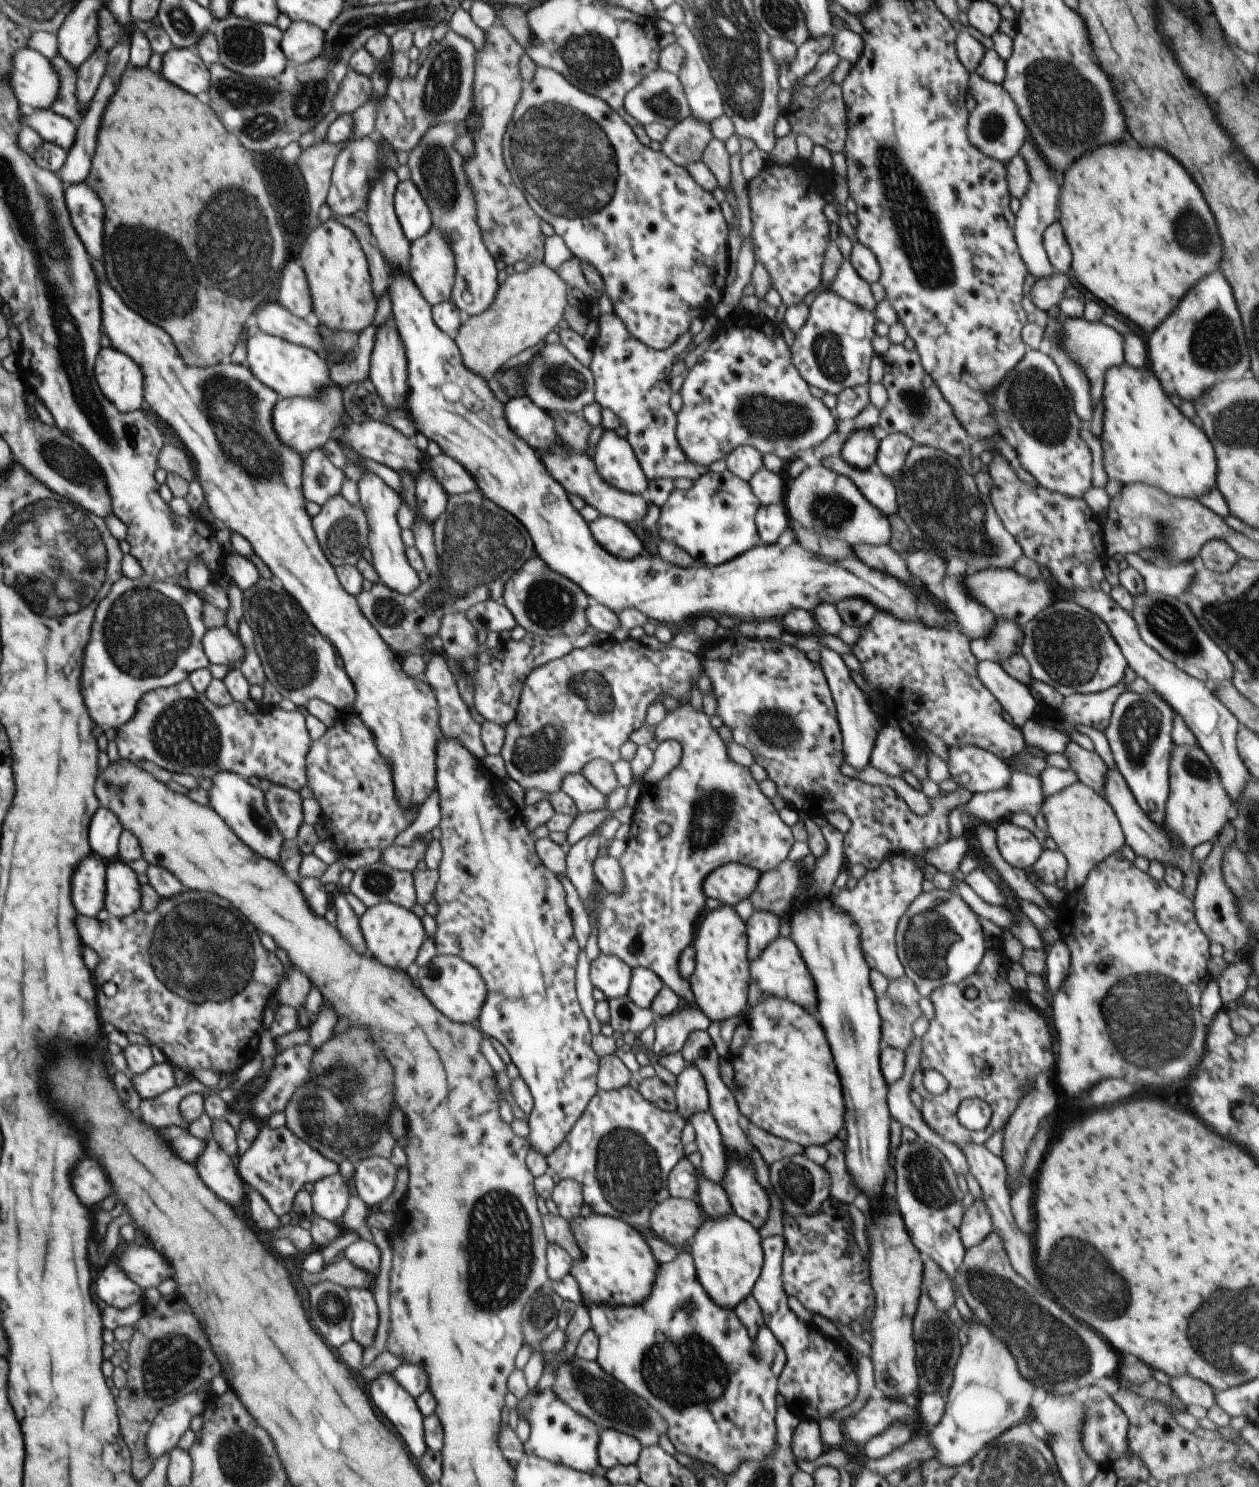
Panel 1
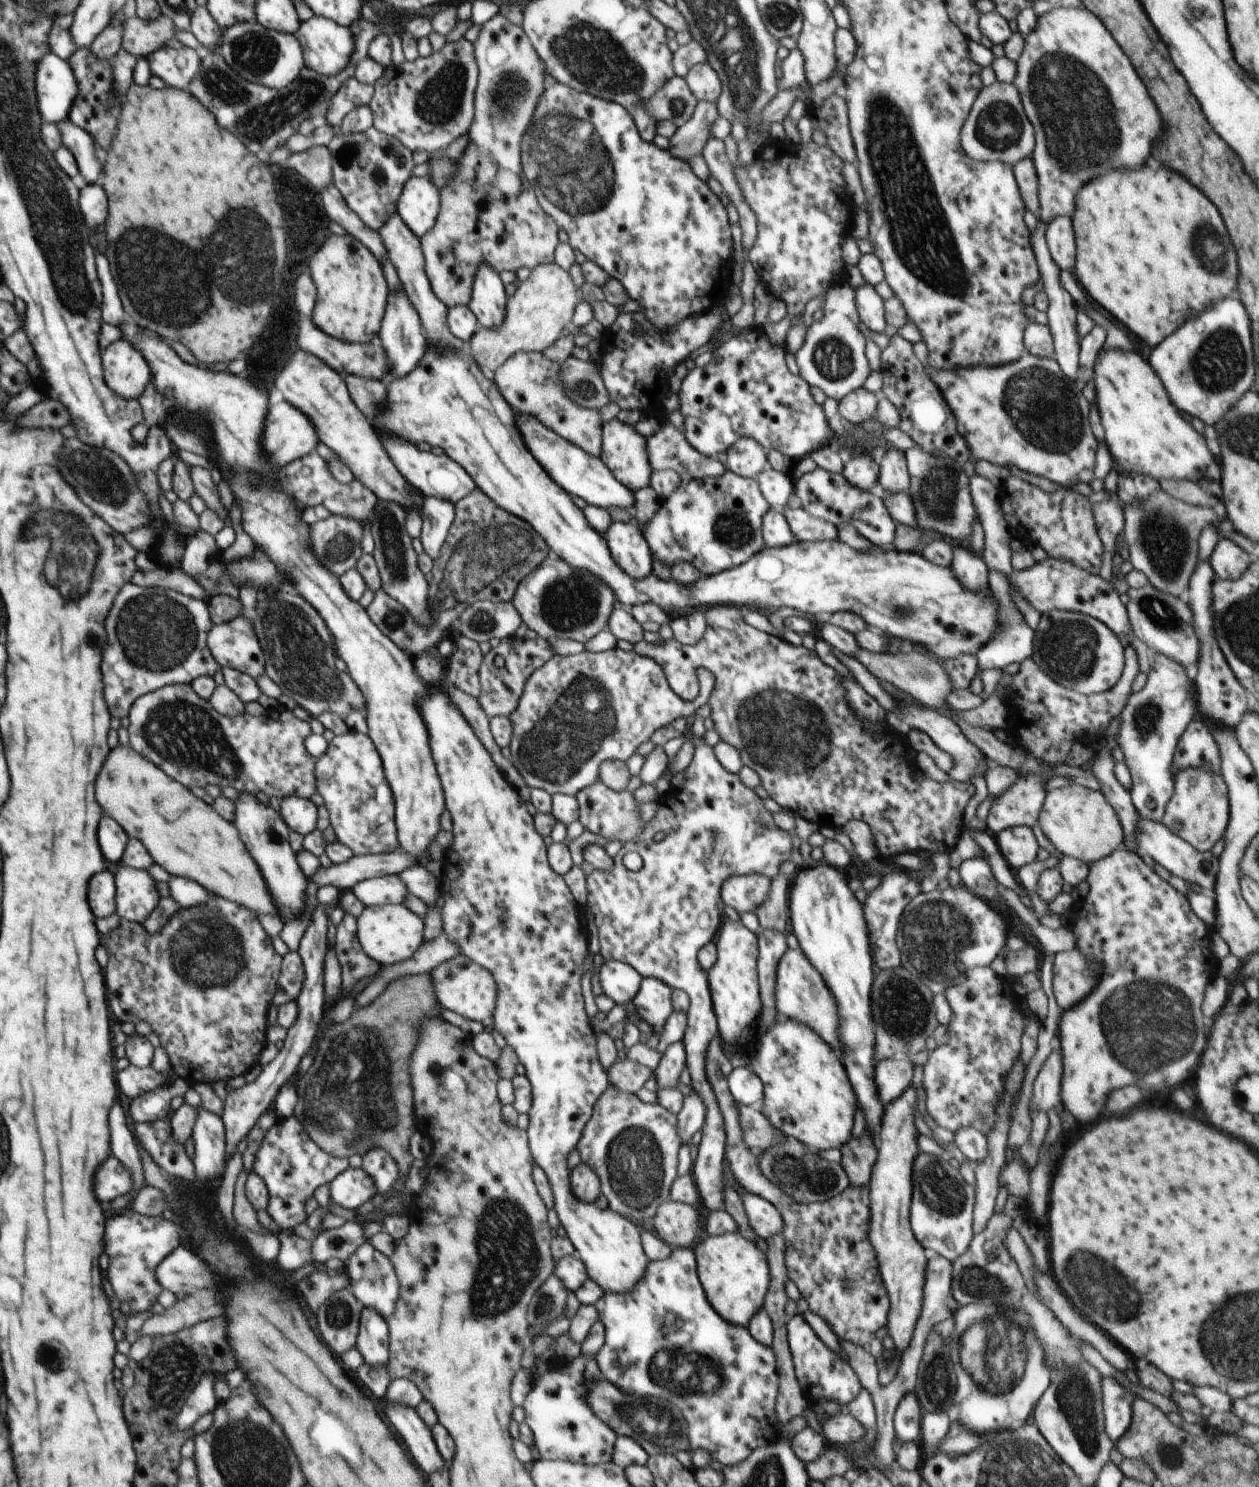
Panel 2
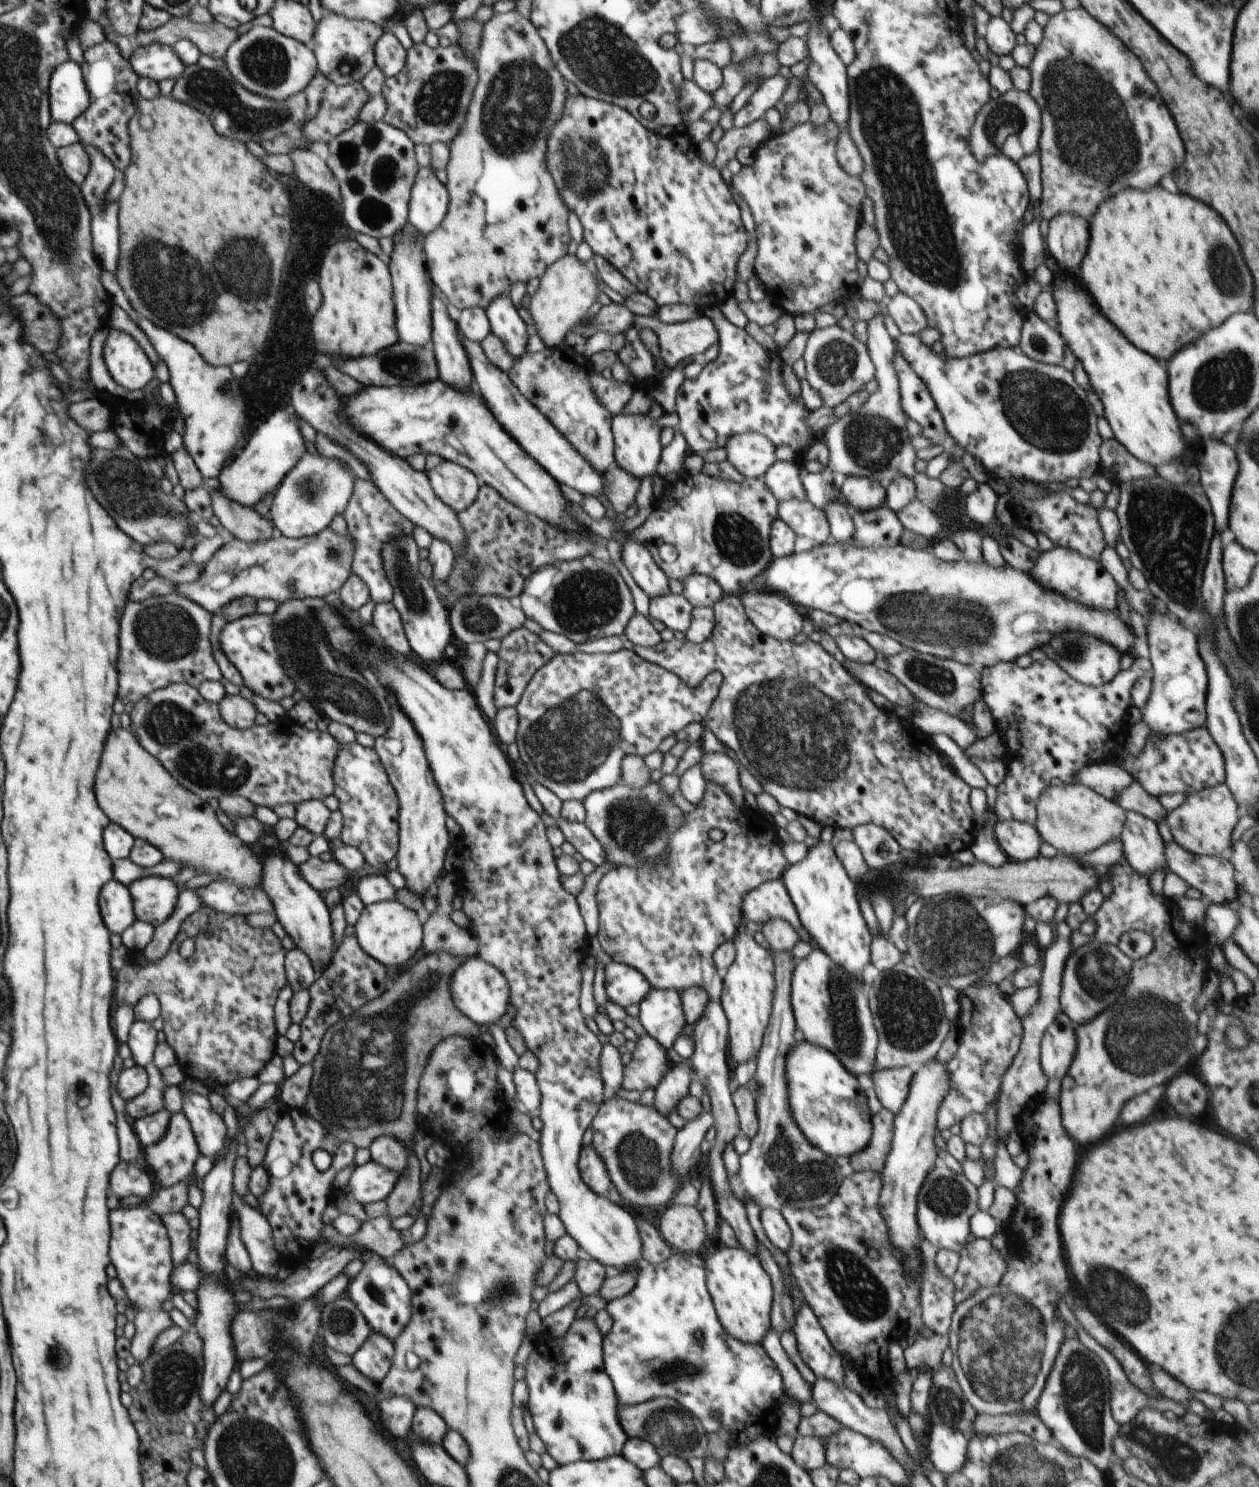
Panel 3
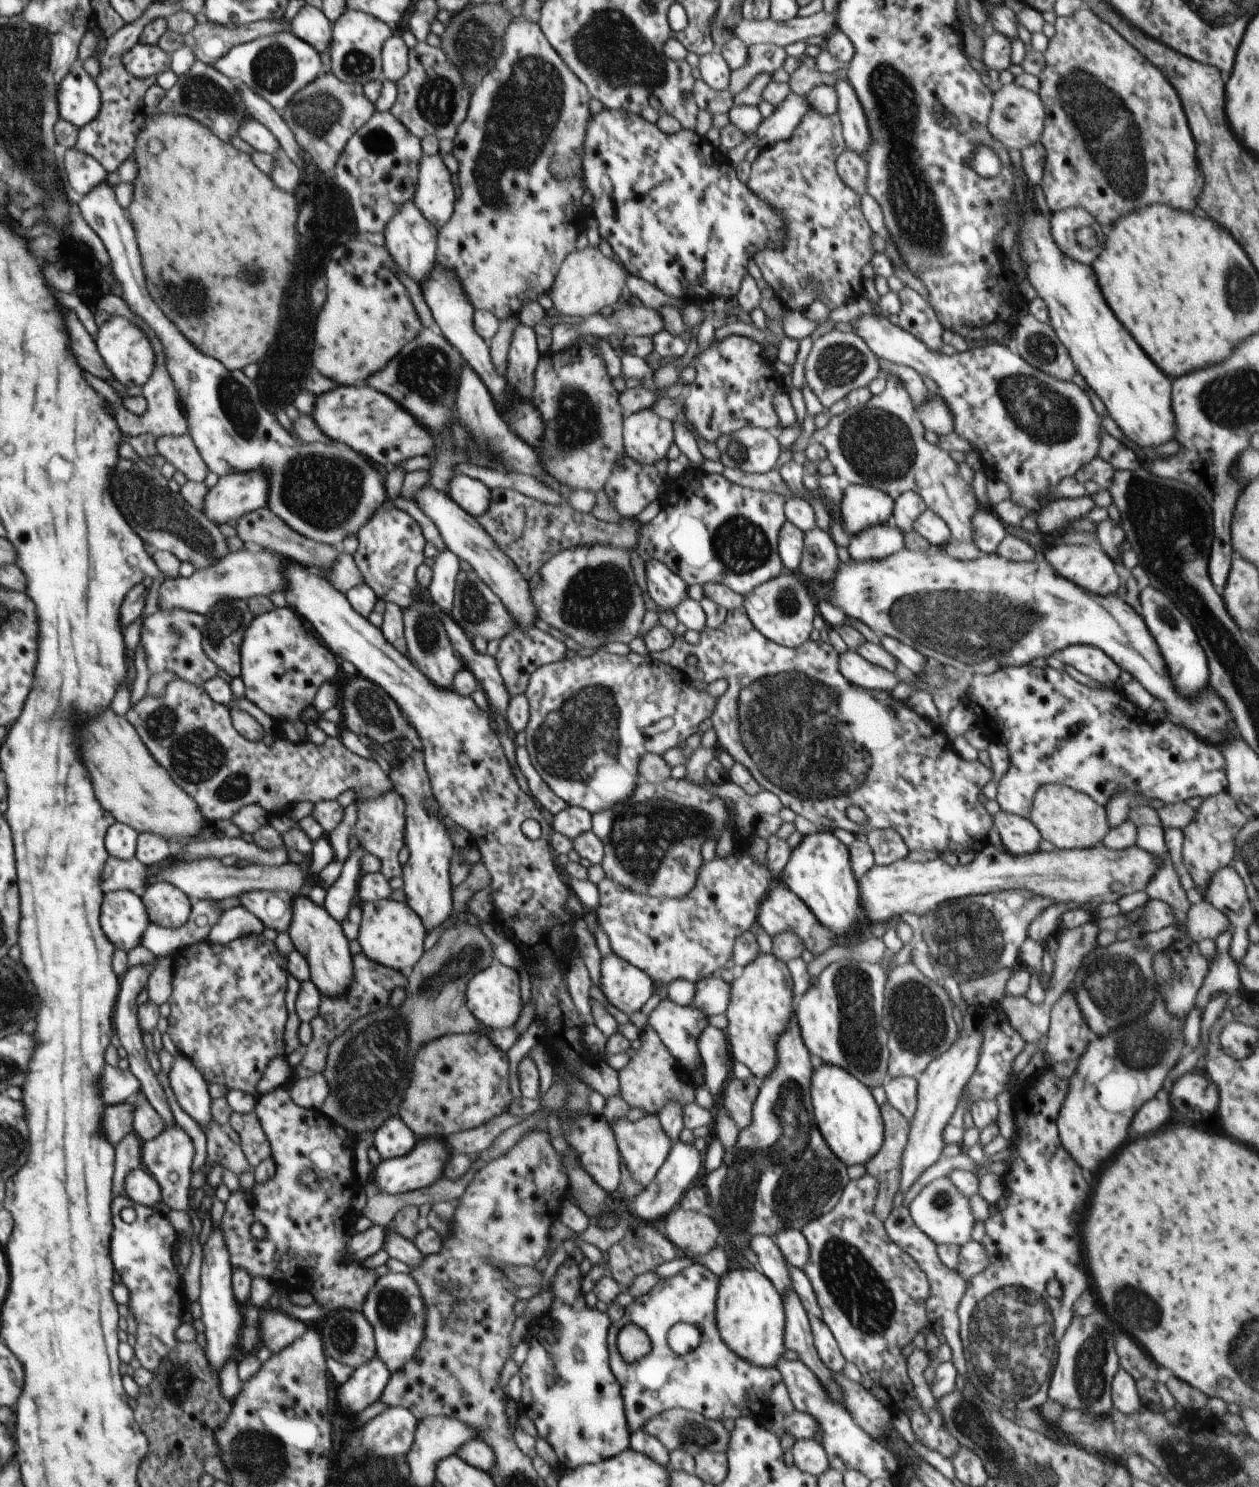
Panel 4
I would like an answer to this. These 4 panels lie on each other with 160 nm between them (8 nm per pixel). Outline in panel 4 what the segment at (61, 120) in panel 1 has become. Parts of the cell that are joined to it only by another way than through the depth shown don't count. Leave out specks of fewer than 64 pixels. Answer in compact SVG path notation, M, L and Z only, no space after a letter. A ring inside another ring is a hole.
M108 181L99 184L86 196L78 197L77 203L84 220L102 239L109 252L114 274L122 284L124 300L136 315L148 323L164 346L166 369L177 391L180 408L187 419L188 433L209 471L214 472L219 478L251 471L263 473L269 485L267 508L270 508L278 518L282 518L282 522L286 522L289 528L301 536L341 548L342 540L346 536L356 535L388 500L385 483L390 468L386 470L386 473L379 472L368 459L337 441L332 441L330 444L322 442L304 444L293 437L286 428L280 425L276 416L263 406L254 381L249 380L242 370L230 372L218 360L206 354L200 354L180 334L179 329L166 318L166 313L158 308L154 292L146 288L132 223L126 220L126 210L120 206L115 190L111 188Z

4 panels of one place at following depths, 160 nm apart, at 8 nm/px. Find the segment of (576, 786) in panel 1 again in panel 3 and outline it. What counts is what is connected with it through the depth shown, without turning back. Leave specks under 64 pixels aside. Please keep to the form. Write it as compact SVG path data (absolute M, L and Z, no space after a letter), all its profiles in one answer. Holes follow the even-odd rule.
M651 782L643 788L628 788L619 783L604 790L590 792L582 800L586 812L584 826L604 848L606 862L616 866L640 868L646 860L654 860L658 854L668 852L668 840L684 824L684 813L674 805L669 794L664 794L658 782Z

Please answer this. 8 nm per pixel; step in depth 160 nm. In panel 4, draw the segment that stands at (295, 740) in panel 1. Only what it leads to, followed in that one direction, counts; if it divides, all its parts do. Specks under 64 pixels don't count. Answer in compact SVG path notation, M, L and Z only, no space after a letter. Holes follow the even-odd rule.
M173 679L160 696L145 695L126 714L128 722L136 728L142 742L154 756L154 760L170 774L188 796L198 804L198 810L207 824L230 819L238 810L250 804L258 804L268 816L281 815L299 802L316 804L336 800L347 790L356 793L356 800L368 801L390 793L393 783L382 768L372 759L357 756L344 747L339 737L328 736L322 744L313 744L305 739L291 742L286 737L275 738L271 746L264 742L251 742L240 736L232 726L229 707L212 701L205 689L186 680Z

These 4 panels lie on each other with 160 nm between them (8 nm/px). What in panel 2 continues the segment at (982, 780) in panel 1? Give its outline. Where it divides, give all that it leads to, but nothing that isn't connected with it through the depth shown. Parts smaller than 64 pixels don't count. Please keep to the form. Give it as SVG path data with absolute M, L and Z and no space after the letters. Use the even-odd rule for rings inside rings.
M896 699L896 710L886 711L886 723L895 732L901 734L907 734L910 732L910 728L916 728L926 732L930 739L946 754L952 756L952 769L949 772L951 780L956 780L960 783L970 783L970 780L976 776L986 778L988 774L988 765L986 756L980 751L980 748L976 744L972 744L966 736L962 733L962 730L957 724L950 720L947 716L938 714L936 710L932 708L926 708L924 706L916 706L916 704L908 704L902 700Z

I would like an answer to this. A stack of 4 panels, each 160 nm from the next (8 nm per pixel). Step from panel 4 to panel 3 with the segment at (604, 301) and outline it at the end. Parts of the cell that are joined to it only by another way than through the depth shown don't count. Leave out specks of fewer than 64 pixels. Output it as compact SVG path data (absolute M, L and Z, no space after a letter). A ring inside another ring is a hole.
M565 255L555 264L548 266L544 276L540 278L539 286L533 295L525 300L536 334L542 338L548 348L564 345L566 334L582 321L586 312L600 294L598 278L592 270L588 270L576 255Z

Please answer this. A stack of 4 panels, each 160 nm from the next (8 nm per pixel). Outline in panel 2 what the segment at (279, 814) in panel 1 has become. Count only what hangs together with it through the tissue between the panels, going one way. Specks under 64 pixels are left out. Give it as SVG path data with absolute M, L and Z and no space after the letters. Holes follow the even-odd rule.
M286 796L281 799L280 814L289 830L304 837L316 828L318 808L310 799Z

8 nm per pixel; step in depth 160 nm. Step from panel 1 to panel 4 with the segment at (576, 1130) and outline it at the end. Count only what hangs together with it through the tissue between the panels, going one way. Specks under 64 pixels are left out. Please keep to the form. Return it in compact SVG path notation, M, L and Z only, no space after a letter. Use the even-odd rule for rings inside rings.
M646 1115L637 1122L630 1122L625 1116L623 1119L619 1119L615 1125L611 1125L611 1123L609 1125L630 1175L644 1187L651 1184L673 1148L670 1138L664 1133L657 1116Z

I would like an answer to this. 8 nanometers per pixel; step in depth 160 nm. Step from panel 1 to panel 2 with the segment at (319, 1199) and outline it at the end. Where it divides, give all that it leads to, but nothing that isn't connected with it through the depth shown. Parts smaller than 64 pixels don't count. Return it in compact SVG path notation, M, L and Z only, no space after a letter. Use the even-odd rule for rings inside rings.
M348 1168L330 1182L330 1200L346 1210L357 1210L376 1195L374 1180L361 1168Z

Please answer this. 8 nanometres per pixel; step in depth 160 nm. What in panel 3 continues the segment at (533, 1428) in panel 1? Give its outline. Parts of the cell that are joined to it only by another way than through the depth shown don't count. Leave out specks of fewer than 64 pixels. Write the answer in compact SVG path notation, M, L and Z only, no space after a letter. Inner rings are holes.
M593 1318L578 1319L578 1330L568 1330L562 1338L549 1335L544 1330L534 1351L524 1366L524 1381L528 1384L529 1400L526 1410L534 1420L534 1430L544 1443L546 1452L558 1463L566 1465L579 1461L596 1461L621 1455L627 1435L618 1422L618 1400L612 1380L604 1370L603 1336ZM548 1340L556 1340L558 1346L548 1348Z

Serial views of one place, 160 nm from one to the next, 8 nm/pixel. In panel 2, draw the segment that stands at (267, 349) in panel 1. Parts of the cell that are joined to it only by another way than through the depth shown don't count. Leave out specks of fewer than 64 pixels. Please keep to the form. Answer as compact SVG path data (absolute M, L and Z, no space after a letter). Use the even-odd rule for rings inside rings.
M298 348L290 364L274 380L274 386L280 390L286 402L296 406L312 420L320 441L338 455L354 474L354 479L366 490L374 492L379 500L400 504L405 510L422 508L423 495L396 470L394 462L386 454L384 444L376 436L372 423L364 418L364 414L352 402L343 377L328 364Z

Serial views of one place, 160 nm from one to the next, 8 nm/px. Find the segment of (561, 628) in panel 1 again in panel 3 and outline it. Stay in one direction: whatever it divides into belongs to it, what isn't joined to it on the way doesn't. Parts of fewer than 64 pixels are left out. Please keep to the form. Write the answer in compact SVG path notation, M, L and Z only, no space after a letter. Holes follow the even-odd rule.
M590 555L538 569L525 580L519 596L526 618L537 622L544 631L566 636L574 643L623 636L635 612L632 592L618 568L612 562L602 562Z

